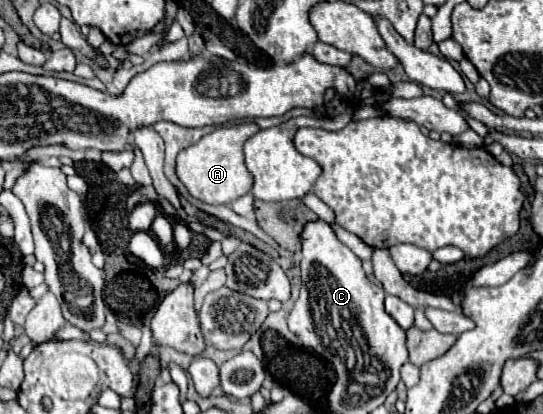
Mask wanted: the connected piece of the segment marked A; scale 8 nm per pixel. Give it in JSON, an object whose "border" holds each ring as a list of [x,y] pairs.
{"border":[[[245,122],[235,126],[221,126],[203,136],[197,144],[185,148],[177,156],[177,176],[189,190],[189,194],[205,204],[229,204],[243,194],[251,192],[253,178],[247,172],[243,160],[243,144],[257,132],[257,124]]]}

